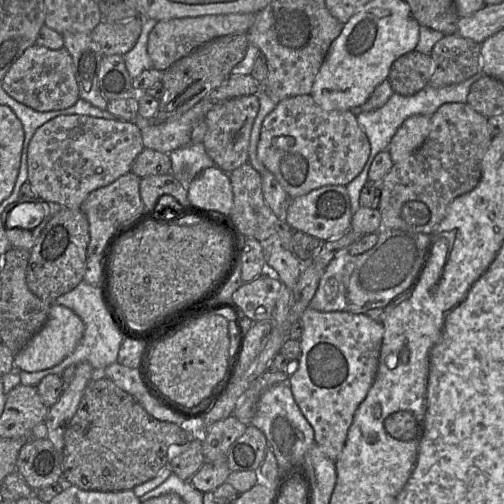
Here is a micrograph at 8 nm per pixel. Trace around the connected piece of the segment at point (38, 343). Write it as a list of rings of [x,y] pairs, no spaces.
[[[52,304],[48,319],[43,328],[28,342],[28,344],[15,354],[16,369],[26,372],[37,372],[52,368],[70,356],[81,341],[85,325],[81,318],[71,309]]]

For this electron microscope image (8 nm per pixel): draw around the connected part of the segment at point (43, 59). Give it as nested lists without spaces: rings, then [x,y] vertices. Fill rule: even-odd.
[[[37,44],[30,46],[4,76],[1,86],[10,97],[39,112],[66,109],[79,99],[74,65],[65,47],[50,50]]]

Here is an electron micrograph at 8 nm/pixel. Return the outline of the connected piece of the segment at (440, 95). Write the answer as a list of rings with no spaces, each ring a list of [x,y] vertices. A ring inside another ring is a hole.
[[[479,72],[475,76],[461,83],[440,88],[435,88],[431,85],[427,85],[424,89],[411,96],[403,96],[394,92],[388,102],[381,108],[371,112],[360,112],[356,114],[359,126],[368,137],[370,143],[370,155],[361,173],[356,178],[354,178],[348,185],[346,185],[353,213],[355,213],[361,207],[359,203],[359,197],[363,186],[368,181],[368,172],[371,163],[379,152],[388,150],[390,142],[395,133],[397,132],[398,128],[400,128],[402,124],[410,117],[416,115],[431,116],[438,110],[440,106],[445,103],[467,101],[467,96],[469,94],[471,86],[482,75],[483,73]]]

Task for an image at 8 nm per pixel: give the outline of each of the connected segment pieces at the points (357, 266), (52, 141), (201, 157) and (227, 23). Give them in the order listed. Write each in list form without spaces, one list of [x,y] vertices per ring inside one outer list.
[[[380,229],[377,243],[366,252],[351,255],[347,249],[338,252],[326,266],[317,291],[308,307],[323,311],[365,314],[374,308],[384,309],[409,290],[425,265],[431,235],[396,229]]]
[[[61,115],[55,117],[40,126],[34,133],[28,145],[28,179],[27,181],[32,186],[34,192],[42,200],[55,202],[62,208],[80,209],[81,204],[87,196],[94,190],[108,186],[116,181],[119,177],[131,172],[132,165],[138,155],[143,151],[144,145],[142,141],[140,124],[135,122],[126,122],[122,120],[107,120],[86,115]]]
[[[204,119],[192,132],[191,139],[195,144],[190,143],[169,154],[172,163],[171,174],[186,187],[205,169],[216,166],[203,145],[206,131]]]
[[[233,13],[158,21],[149,33],[147,43],[147,51],[153,68],[165,71],[177,60],[212,39],[234,33],[247,33],[255,22],[256,15],[255,13]]]

